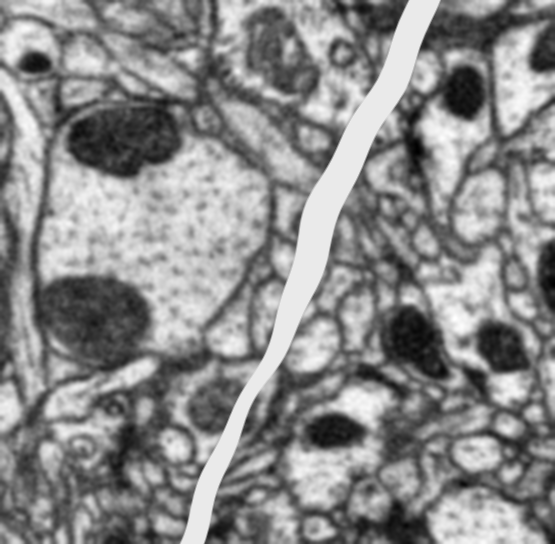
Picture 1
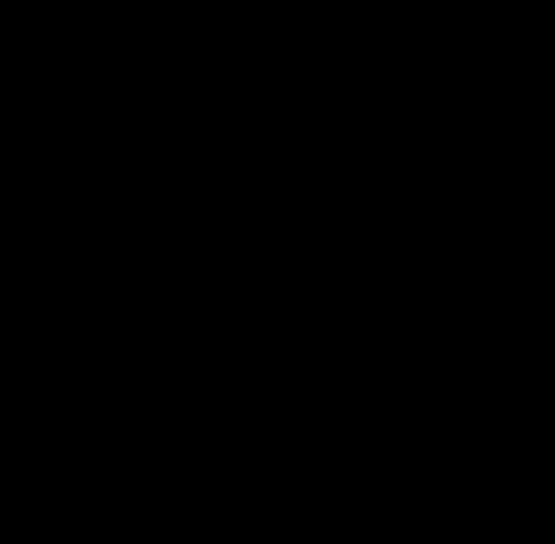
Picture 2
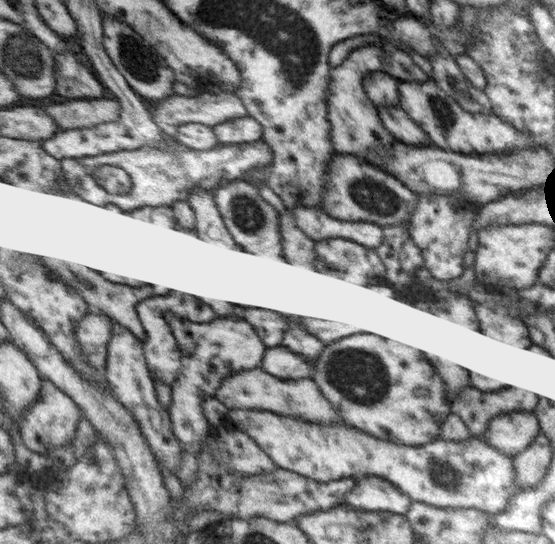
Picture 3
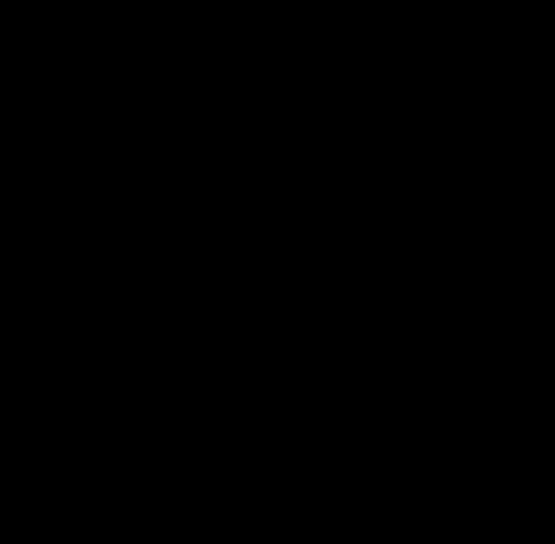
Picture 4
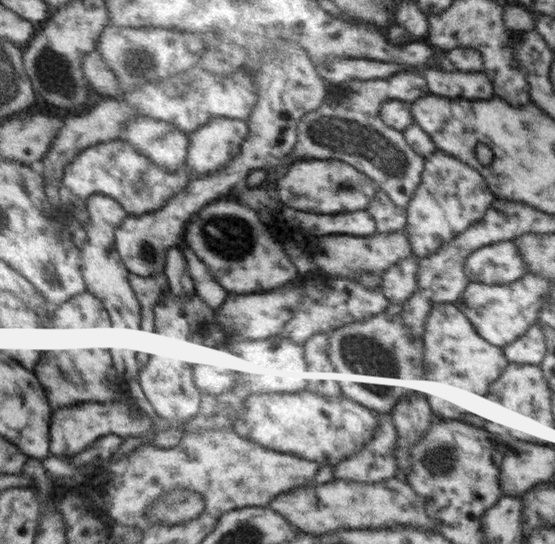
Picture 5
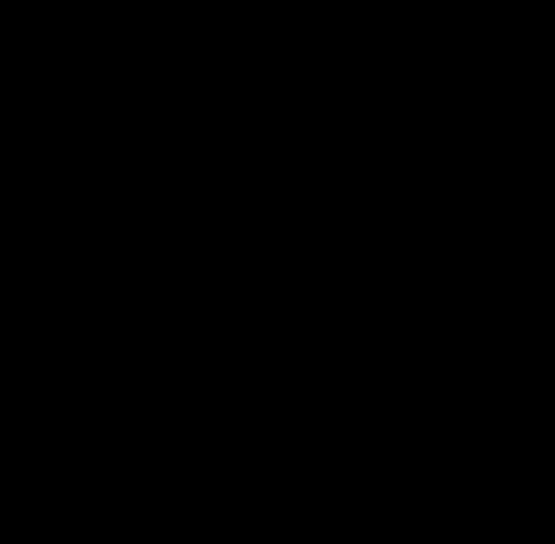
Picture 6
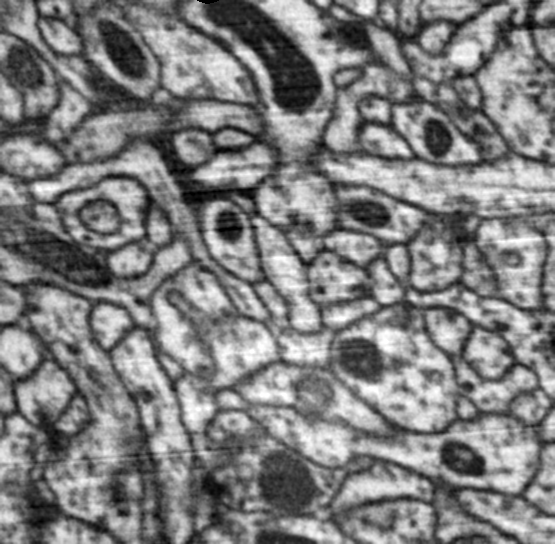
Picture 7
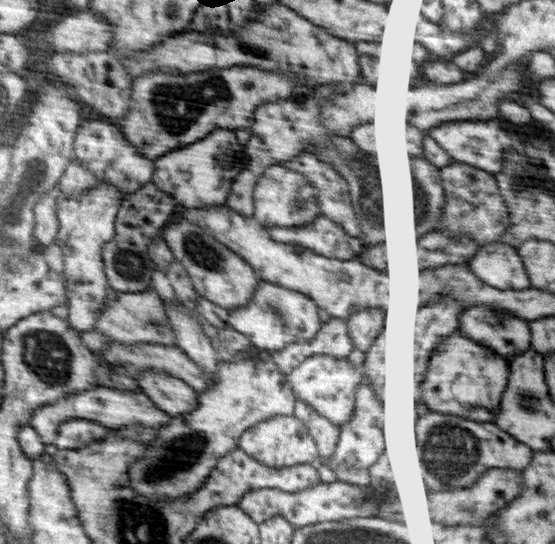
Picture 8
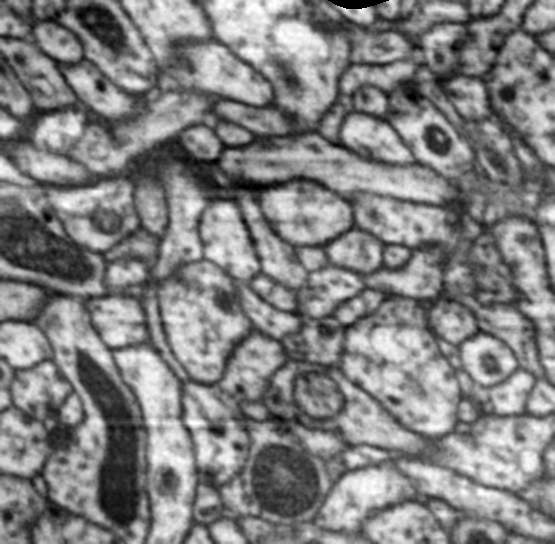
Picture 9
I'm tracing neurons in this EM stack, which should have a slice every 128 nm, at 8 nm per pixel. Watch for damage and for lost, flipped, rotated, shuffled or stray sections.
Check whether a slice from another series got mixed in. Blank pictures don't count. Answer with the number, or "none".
1

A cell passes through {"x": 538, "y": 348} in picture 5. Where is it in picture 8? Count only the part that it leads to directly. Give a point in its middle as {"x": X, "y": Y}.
{"x": 549, "y": 336}

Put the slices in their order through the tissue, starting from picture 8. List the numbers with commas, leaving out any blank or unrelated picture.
8, 5, 3, 7, 9

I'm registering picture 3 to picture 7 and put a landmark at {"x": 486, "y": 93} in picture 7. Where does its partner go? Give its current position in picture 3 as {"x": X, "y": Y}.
{"x": 494, "y": 81}

